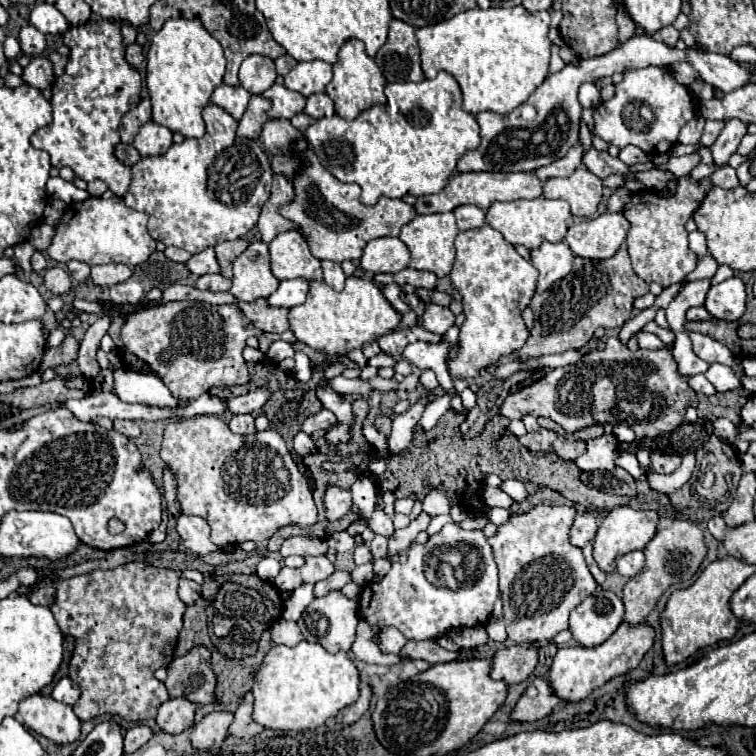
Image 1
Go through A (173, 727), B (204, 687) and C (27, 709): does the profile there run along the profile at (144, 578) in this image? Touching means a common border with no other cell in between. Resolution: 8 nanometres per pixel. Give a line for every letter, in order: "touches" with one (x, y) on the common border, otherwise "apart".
A: touches (161, 705)
B: touches (166, 689)
C: touches (75, 714)

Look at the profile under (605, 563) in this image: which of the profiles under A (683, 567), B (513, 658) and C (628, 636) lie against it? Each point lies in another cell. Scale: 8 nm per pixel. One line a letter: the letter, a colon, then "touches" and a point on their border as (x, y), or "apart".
A: touches (651, 538)
B: apart
C: apart

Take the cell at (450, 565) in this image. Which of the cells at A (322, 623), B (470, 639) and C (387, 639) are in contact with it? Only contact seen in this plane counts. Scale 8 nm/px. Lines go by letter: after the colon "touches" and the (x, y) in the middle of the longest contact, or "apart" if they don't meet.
A: touches (358, 609)
B: touches (464, 626)
C: touches (396, 628)

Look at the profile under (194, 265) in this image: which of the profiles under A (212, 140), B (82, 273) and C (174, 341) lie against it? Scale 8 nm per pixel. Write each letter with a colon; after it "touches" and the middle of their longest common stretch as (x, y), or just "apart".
A: touches (203, 249)
B: apart
C: apart

